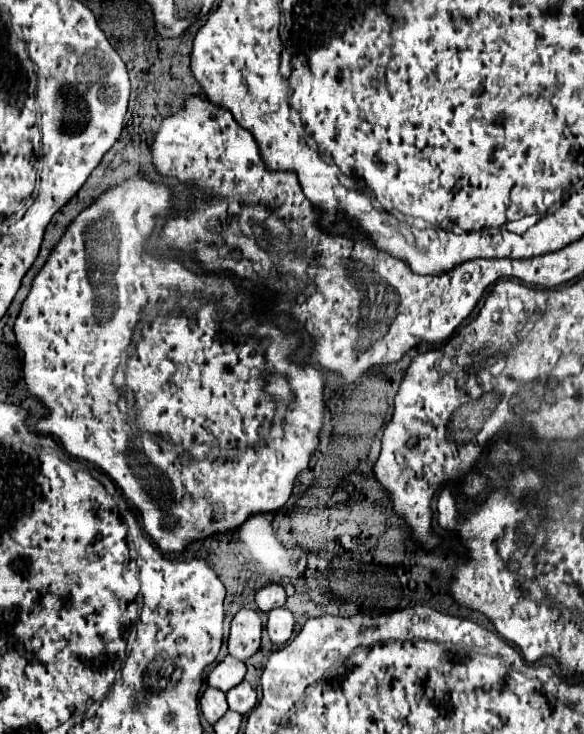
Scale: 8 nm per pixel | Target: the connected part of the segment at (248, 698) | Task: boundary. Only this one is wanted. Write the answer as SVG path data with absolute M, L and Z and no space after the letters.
M242 681L240 685L232 687L226 693L226 699L228 699L228 707L232 711L236 711L240 715L246 715L256 705L256 691L250 687L248 681Z

